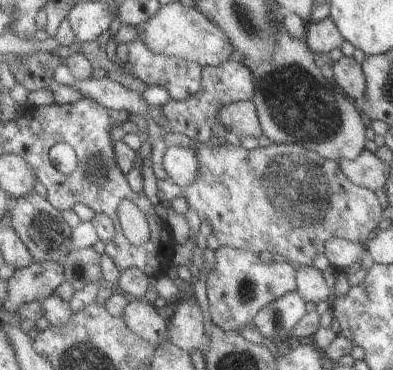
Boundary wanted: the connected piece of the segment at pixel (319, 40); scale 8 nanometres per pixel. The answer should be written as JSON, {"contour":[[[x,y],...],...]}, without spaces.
{"contour":[[[326,16],[322,21],[309,22],[304,33],[304,40],[312,53],[332,51],[344,43],[344,38],[334,20]]]}

